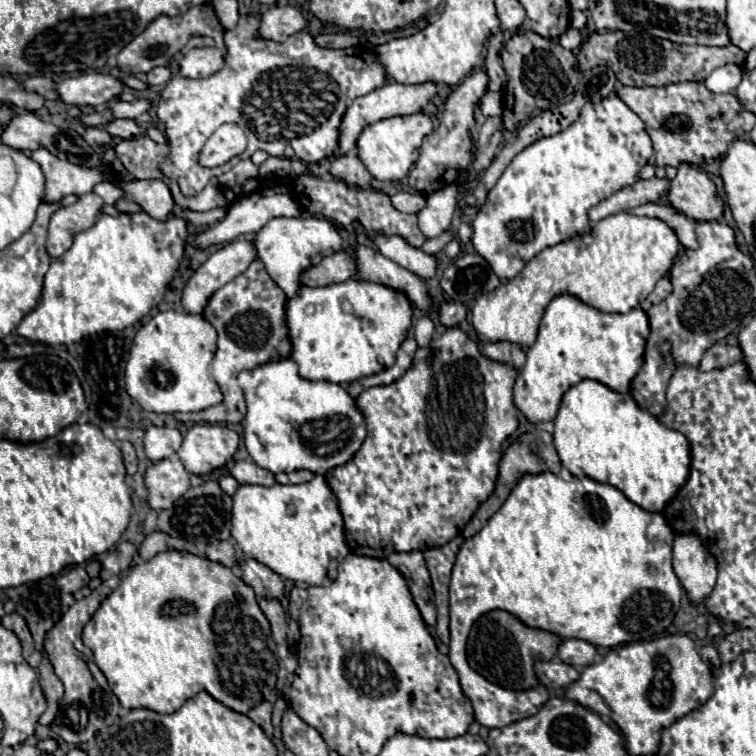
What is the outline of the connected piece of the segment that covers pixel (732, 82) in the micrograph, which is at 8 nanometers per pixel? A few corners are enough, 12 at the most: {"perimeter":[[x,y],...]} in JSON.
{"perimeter":[[736,64],[716,68],[704,82],[710,92],[738,88],[742,70]]}

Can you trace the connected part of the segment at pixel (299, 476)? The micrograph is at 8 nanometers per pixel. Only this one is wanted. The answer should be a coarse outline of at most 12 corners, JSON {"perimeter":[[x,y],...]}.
{"perimeter":[[308,470],[276,474],[280,484],[304,484],[314,478]]}

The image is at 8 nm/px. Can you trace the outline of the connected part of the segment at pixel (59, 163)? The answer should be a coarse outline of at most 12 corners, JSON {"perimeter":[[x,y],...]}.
{"perimeter":[[44,148],[30,156],[46,176],[44,202],[82,196],[112,180],[104,166],[86,168]]}

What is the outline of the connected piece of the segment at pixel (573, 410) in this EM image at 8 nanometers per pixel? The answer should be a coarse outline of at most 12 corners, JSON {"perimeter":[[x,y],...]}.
{"perimeter":[[596,380],[564,394],[570,474],[662,512],[688,438]]}

